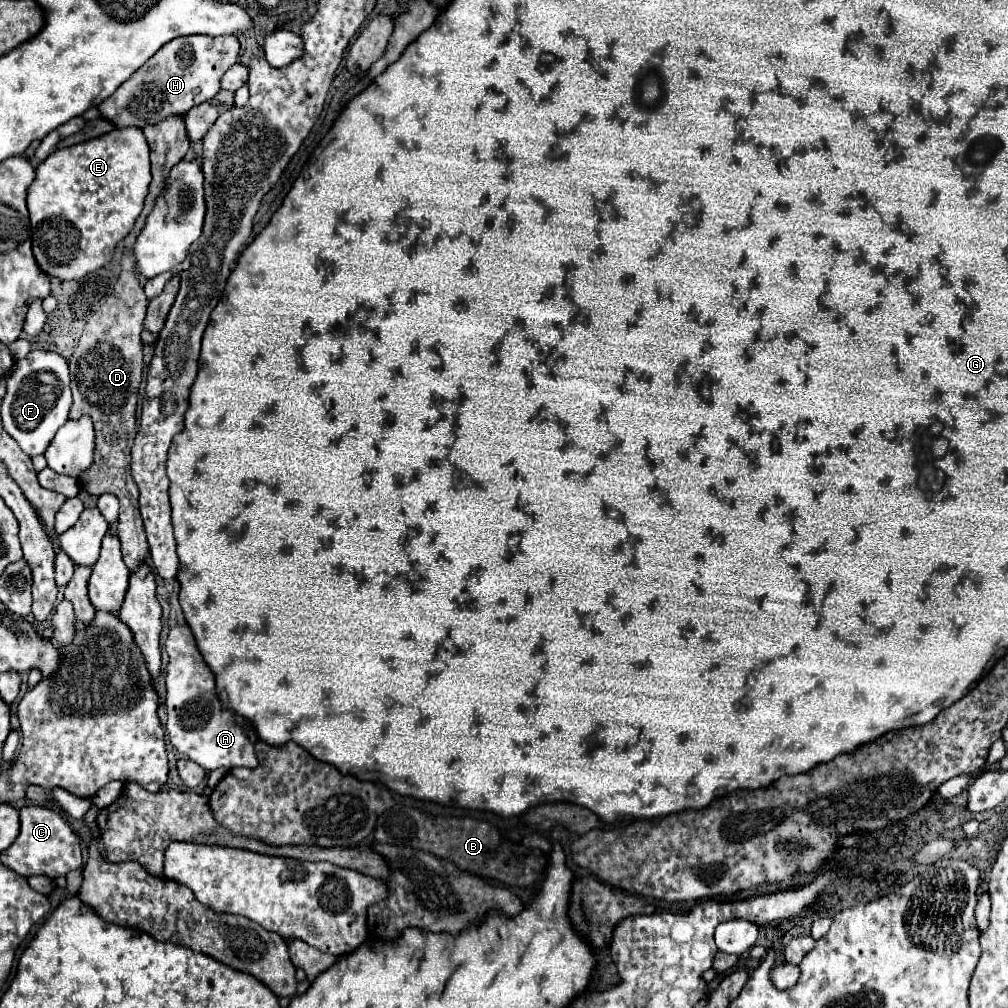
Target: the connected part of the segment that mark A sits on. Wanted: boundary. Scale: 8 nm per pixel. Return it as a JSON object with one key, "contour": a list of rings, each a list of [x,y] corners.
{"contour":[[[187,625],[173,627],[165,641],[165,651],[169,655],[165,685],[167,685],[167,731],[171,745],[187,759],[199,763],[203,769],[233,769],[233,767],[249,767],[257,765],[255,745],[249,737],[251,725],[247,719],[233,711],[225,711],[217,691],[215,691],[215,675],[203,661],[193,633]]]}

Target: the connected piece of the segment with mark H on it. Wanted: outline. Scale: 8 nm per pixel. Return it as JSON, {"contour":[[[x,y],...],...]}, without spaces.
{"contour":[[[187,35],[169,41],[145,65],[141,65],[129,81],[125,81],[99,107],[101,115],[115,121],[117,127],[143,127],[169,117],[171,113],[187,113],[191,107],[209,101],[221,89],[223,73],[237,63],[239,41],[235,35]]]}

